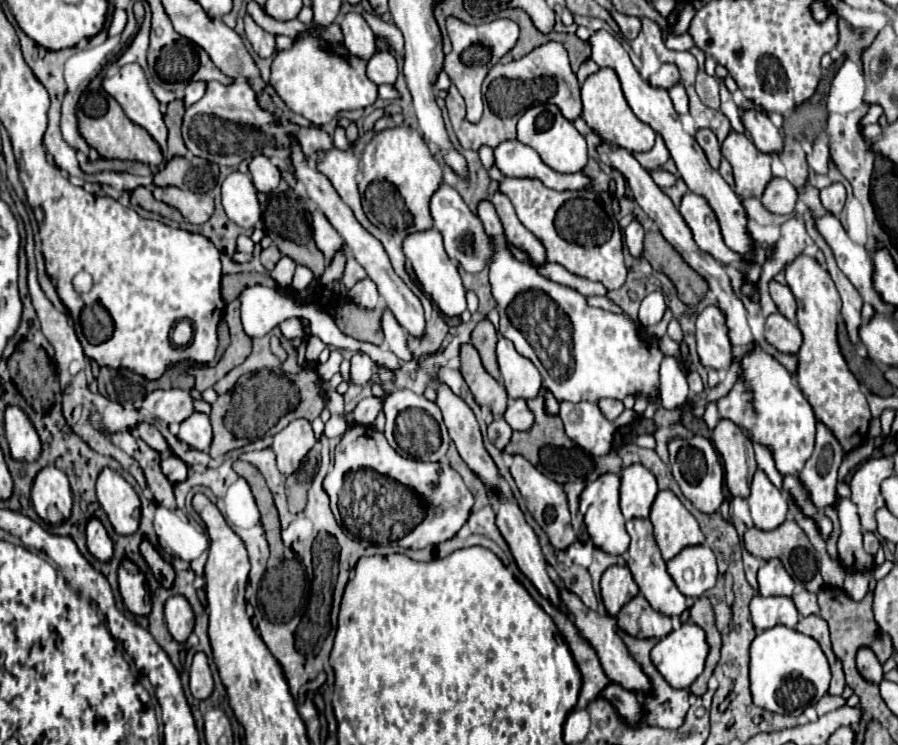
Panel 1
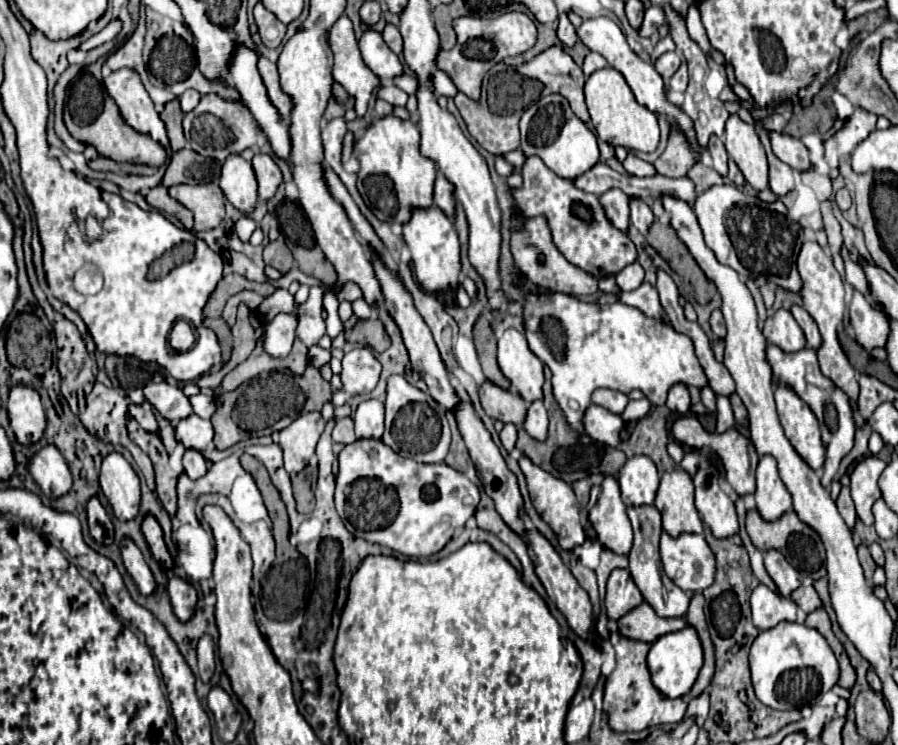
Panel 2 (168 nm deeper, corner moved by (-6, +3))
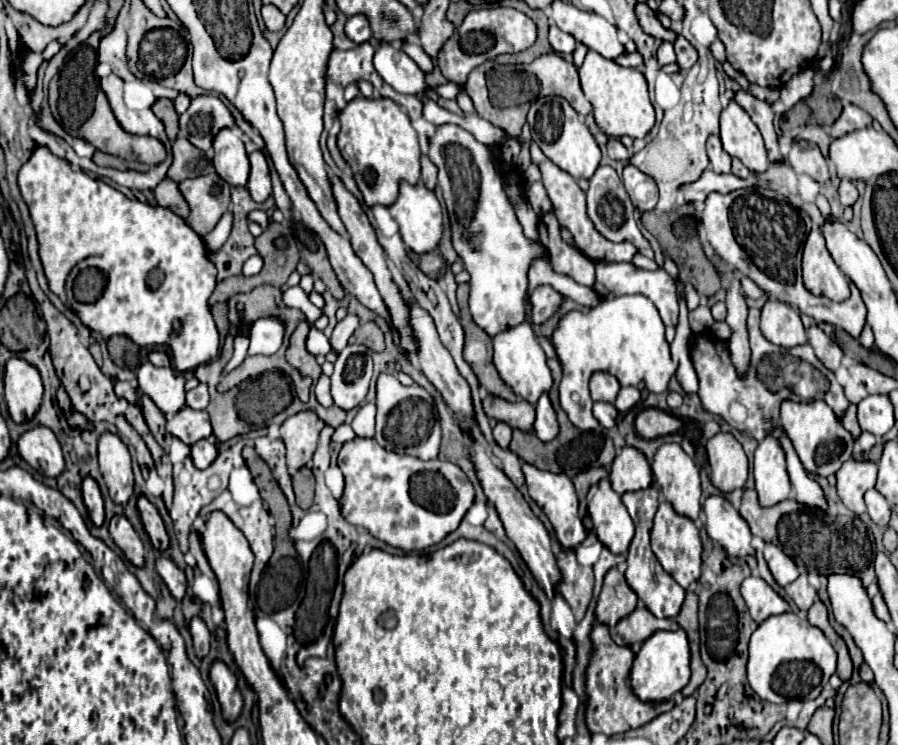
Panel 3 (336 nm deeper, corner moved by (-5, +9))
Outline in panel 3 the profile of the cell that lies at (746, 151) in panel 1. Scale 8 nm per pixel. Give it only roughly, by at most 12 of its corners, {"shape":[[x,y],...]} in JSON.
{"shape":[[735,100],[721,112],[725,152],[769,168],[761,132]]}

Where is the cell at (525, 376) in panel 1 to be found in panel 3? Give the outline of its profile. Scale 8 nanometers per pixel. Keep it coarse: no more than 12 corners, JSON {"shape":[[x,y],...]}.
{"shape":[[529,322],[497,334],[493,364],[535,404],[553,384]]}

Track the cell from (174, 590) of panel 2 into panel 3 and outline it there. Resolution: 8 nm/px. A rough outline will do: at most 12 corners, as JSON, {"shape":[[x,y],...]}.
{"shape":[[161,556],[157,572],[175,600],[187,590],[185,572]]}

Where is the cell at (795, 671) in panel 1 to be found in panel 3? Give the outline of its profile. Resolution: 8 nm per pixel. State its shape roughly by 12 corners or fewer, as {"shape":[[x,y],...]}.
{"shape":[[793,612],[751,636],[747,680],[807,700],[835,674],[825,634]]}

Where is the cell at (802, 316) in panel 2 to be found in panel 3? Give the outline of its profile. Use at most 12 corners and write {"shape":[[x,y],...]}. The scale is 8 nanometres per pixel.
{"shape":[[819,326],[807,330],[809,344],[829,370],[843,352]]}

